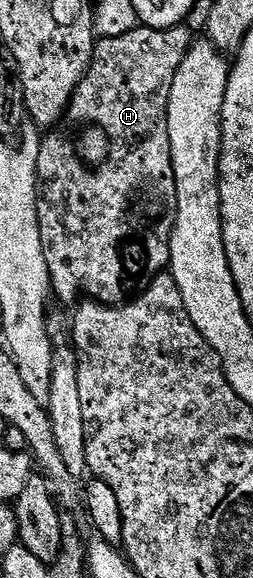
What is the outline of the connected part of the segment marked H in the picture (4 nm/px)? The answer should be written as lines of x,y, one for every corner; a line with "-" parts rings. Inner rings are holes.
138,26
121,36
97,39
92,64
68,103
67,119
104,129
109,141
128,155
121,164
90,170
83,160
74,158
73,145
71,148
62,137
48,134
40,141
36,205
42,250
52,279
52,292
68,304
75,305
81,298
98,300
101,304
126,304
135,300
141,289
168,268
170,238
174,234
178,206
174,166
170,159
168,103
174,74
178,74
178,66
182,66
182,58
190,47
189,41
180,40
180,31
179,27

